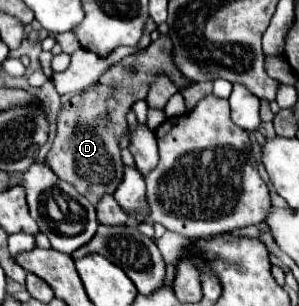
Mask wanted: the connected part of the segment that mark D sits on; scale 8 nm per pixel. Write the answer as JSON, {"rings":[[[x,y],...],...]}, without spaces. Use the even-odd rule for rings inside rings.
{"rings":[[[160,36],[146,50],[126,56],[120,64],[110,66],[100,78],[96,88],[88,88],[76,96],[72,96],[58,114],[58,130],[48,152],[46,162],[58,174],[58,178],[70,182],[82,196],[90,200],[92,206],[106,194],[114,194],[118,184],[124,178],[124,164],[120,156],[120,138],[128,134],[126,112],[136,100],[146,98],[152,80],[160,74],[166,74],[180,90],[188,88],[192,82],[182,78],[182,72],[174,66],[172,58],[172,42],[168,44],[168,36]],[[170,48],[170,54],[168,54]],[[102,114],[110,114],[108,124],[98,124],[96,118]]]}

